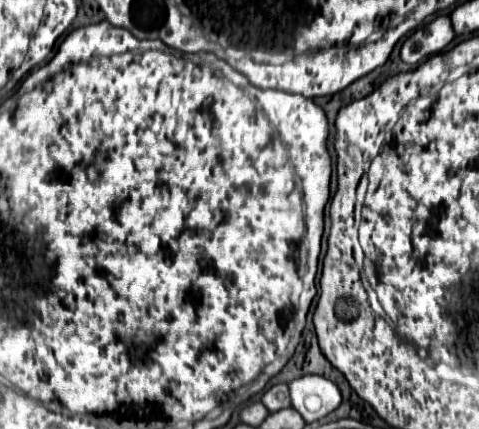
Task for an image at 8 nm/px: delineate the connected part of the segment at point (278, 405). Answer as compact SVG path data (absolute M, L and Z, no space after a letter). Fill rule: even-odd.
M279 383L279 385L273 385L271 389L267 389L261 397L261 403L273 413L273 411L279 411L279 409L285 409L285 407L291 407L289 403L289 389L287 385Z

